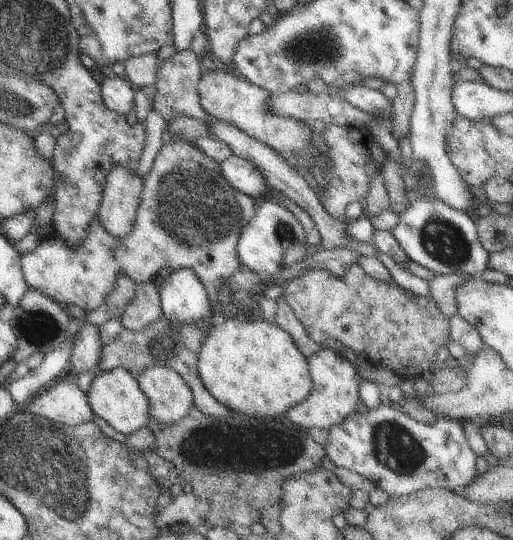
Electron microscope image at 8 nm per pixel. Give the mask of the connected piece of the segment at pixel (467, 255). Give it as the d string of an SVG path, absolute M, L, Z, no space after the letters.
M420 194L399 217L391 233L409 260L437 275L480 276L488 268L490 253L480 244L476 218L471 212L456 210L430 194Z

